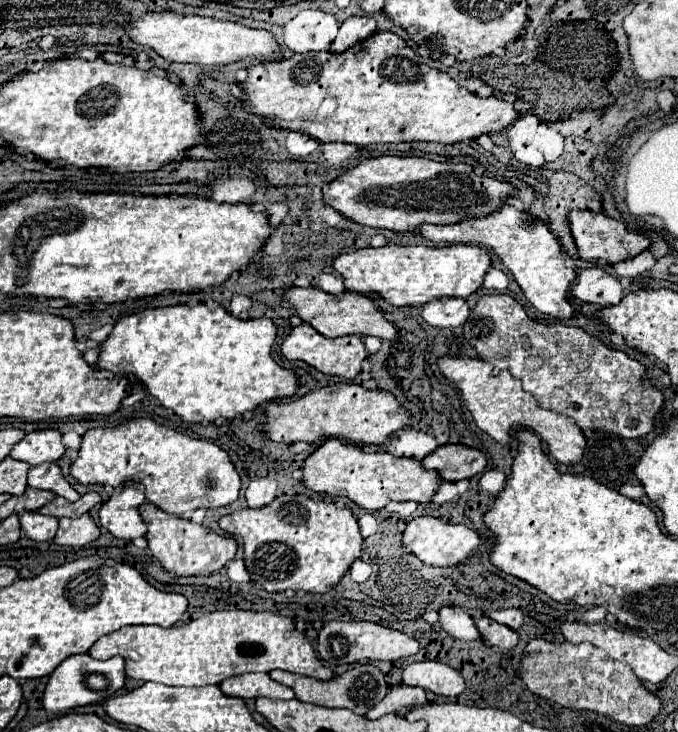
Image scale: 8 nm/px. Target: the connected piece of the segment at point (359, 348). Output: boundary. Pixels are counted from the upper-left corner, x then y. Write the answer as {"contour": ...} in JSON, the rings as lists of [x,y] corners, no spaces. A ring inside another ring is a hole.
{"contour":[[[300,324],[296,326],[288,338],[282,344],[282,354],[288,360],[302,360],[306,364],[310,364],[312,368],[316,368],[322,374],[330,374],[330,376],[342,376],[342,378],[356,378],[360,374],[360,366],[366,360],[368,352],[362,344],[360,336],[342,336],[342,338],[324,338],[322,334],[318,334],[310,324]]]}

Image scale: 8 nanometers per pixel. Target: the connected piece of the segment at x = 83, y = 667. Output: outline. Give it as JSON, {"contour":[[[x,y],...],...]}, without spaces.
{"contour":[[[78,654],[78,656],[70,656],[68,660],[64,660],[50,676],[46,692],[44,692],[44,708],[48,712],[60,714],[60,712],[68,712],[74,710],[78,706],[86,706],[86,704],[94,704],[100,702],[104,698],[114,696],[122,686],[124,686],[124,660],[120,656],[114,656],[110,660],[94,660],[88,654]]]}

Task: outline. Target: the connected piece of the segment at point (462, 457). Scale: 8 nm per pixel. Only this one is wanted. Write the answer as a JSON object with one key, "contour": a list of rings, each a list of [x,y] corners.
{"contour":[[[444,444],[426,456],[422,460],[422,466],[426,470],[436,470],[442,480],[458,482],[484,472],[486,458],[476,448],[462,444]]]}

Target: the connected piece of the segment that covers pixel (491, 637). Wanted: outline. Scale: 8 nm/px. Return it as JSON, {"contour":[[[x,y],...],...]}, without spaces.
{"contour":[[[486,616],[476,618],[476,628],[480,630],[482,640],[490,646],[500,646],[500,648],[510,650],[518,644],[518,634],[512,628],[502,626],[502,624],[486,618]]]}

